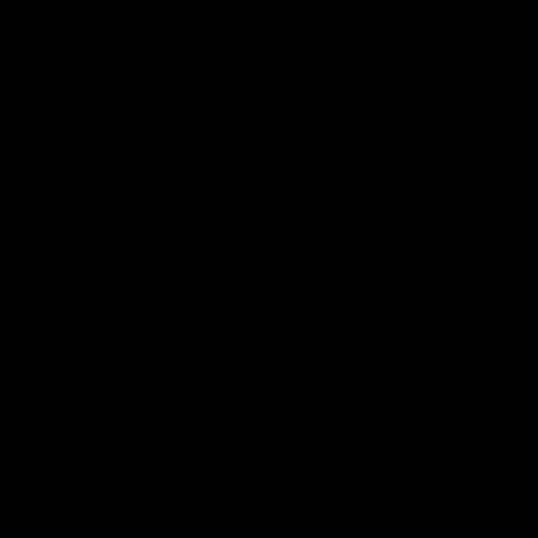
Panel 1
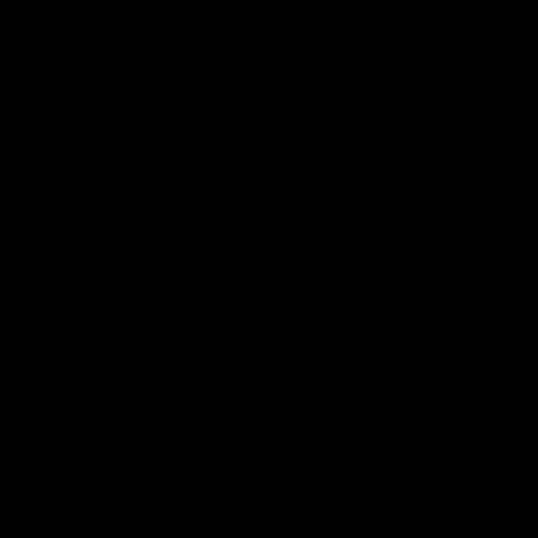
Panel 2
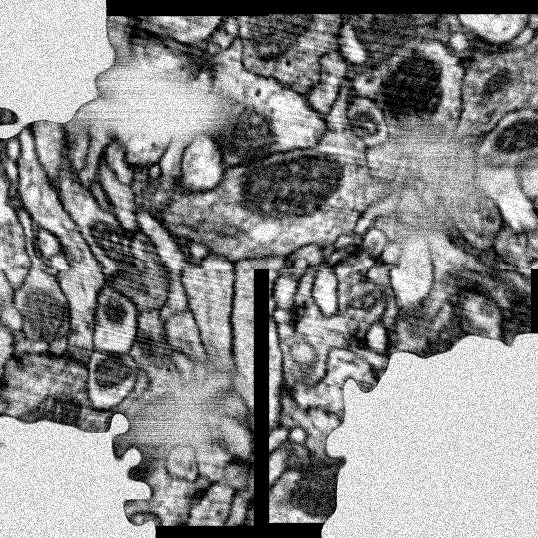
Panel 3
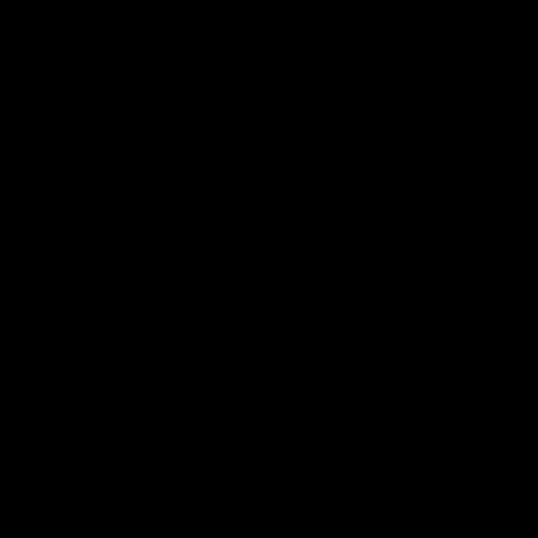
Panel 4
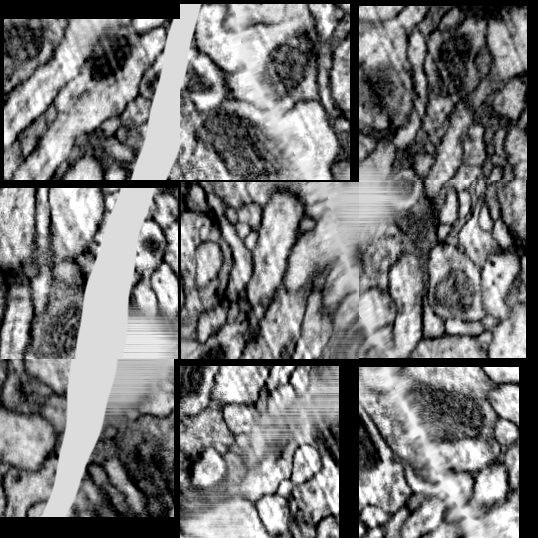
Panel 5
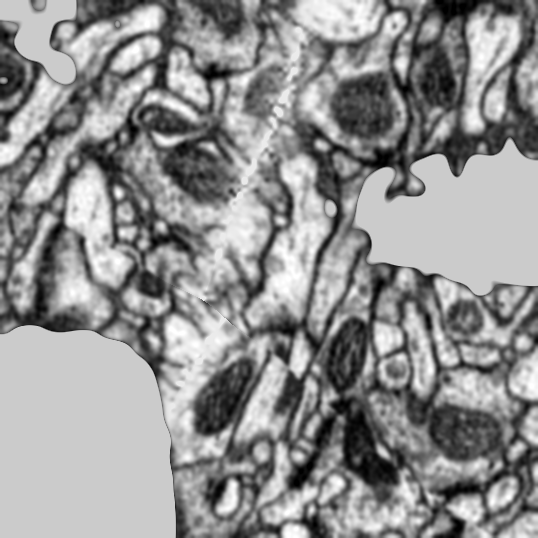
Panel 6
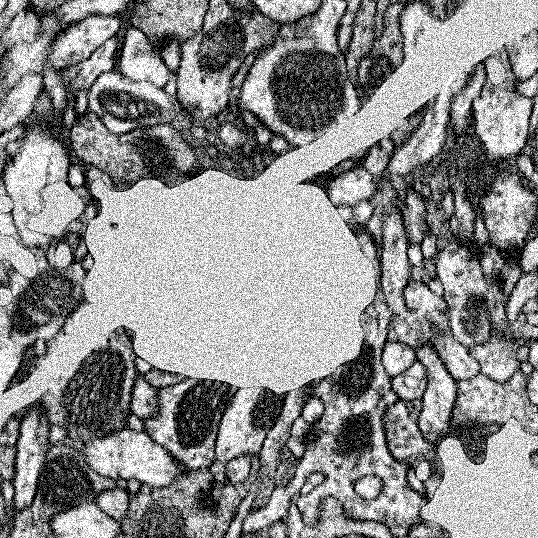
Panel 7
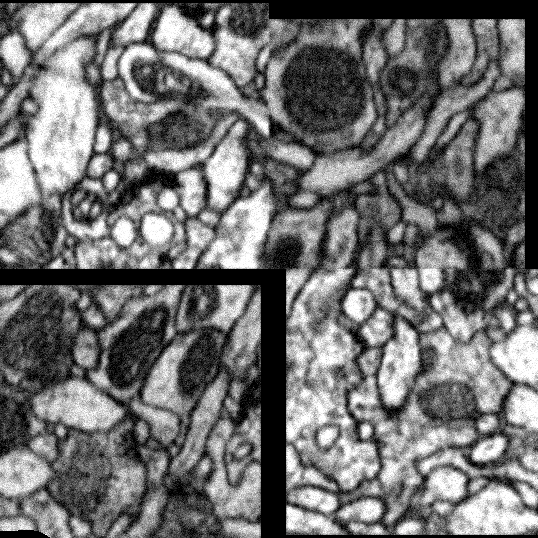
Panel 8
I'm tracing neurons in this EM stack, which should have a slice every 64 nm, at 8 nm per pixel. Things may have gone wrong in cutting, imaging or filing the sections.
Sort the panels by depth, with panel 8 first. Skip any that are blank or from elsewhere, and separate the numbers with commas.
8, 7, 6, 5, 3

